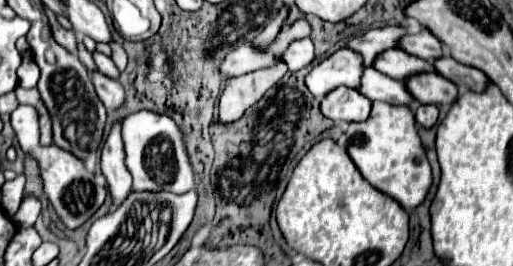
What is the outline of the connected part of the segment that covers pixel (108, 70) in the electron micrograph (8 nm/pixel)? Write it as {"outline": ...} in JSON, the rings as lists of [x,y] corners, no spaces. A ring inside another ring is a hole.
{"outline":[[[94,52],[94,62],[96,62],[96,66],[98,66],[98,70],[104,74],[104,76],[108,76],[108,78],[114,78],[114,80],[118,80],[118,76],[120,76],[120,72],[118,72],[118,68],[114,66],[114,62],[112,62],[112,58],[108,58],[108,56],[104,56],[102,52]]]}

